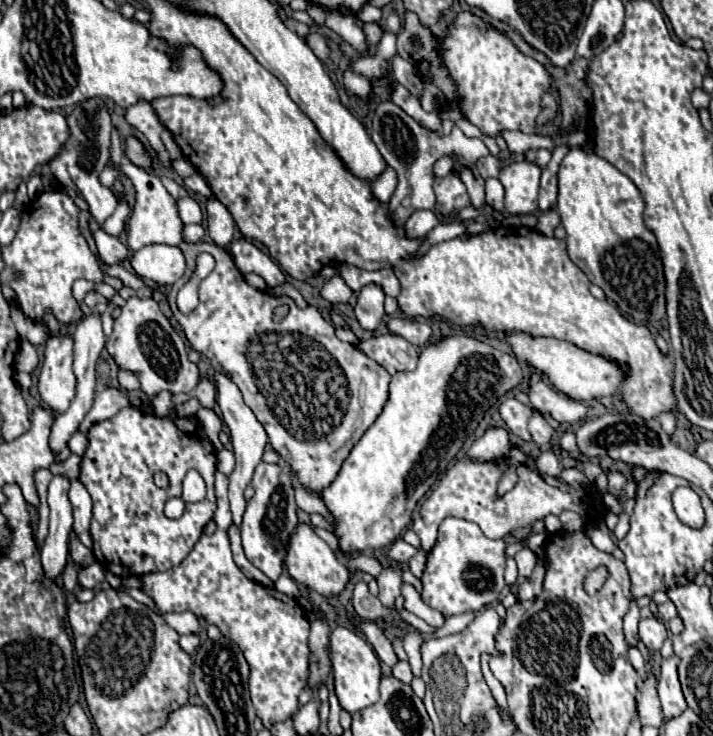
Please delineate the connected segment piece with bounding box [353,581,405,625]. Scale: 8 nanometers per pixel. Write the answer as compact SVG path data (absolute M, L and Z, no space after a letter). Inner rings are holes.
M359 581L355 585L355 591L353 591L353 607L355 607L355 613L361 617L361 619L369 619L369 621L375 621L375 619L383 619L387 623L393 623L393 625L405 625L399 617L397 611L389 611L381 605L381 601L377 597L373 597L367 589L367 583L365 581Z

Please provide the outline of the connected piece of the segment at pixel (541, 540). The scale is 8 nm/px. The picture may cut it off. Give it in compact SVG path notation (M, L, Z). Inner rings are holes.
M547 533L531 534L526 538L527 546L532 551L535 551L535 554L542 559L545 558L545 537L547 537Z

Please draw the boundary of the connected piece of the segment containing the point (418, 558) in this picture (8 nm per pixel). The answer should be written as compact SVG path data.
M419 549L411 559L409 559L409 569L411 569L411 573L415 575L415 577L421 577L421 573L423 573L423 569L425 569L425 557L427 557L427 553L423 551L423 549Z

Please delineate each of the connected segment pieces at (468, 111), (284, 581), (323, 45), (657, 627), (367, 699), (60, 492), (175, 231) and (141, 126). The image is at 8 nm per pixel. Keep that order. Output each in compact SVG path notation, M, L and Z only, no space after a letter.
M469 11L457 15L455 29L441 43L445 65L457 81L465 117L483 133L497 137L499 131L537 133L535 119L541 111L541 95L551 89L551 77L541 63L525 57L501 31L485 25Z
M283 573L283 575L273 583L273 587L275 587L279 593L285 593L285 595L289 595L289 597L293 597L293 599L299 597L297 583L295 583L289 575L285 575L285 573Z
M309 33L309 35L305 37L305 41L307 41L307 45L313 49L313 53L315 53L321 61L327 61L327 59L329 59L329 47L327 47L327 41L325 41L323 35L319 35L319 33Z
M641 619L639 621L639 637L649 651L659 651L663 641L667 639L667 629L659 619Z
M341 625L335 627L331 633L331 661L333 661L335 695L345 711L355 713L377 701L381 667L379 667L379 659L377 659L373 647L365 639L361 639L349 627L341 627Z
M55 475L49 483L49 535L41 547L41 563L45 575L49 579L57 579L63 567L67 565L69 555L69 531L73 527L73 509L67 497L69 479L63 475Z
M123 161L119 168L113 166L106 167L99 176L102 185L109 187L120 199L119 194L114 188L117 176L125 175L129 177L129 181L135 187L135 205L131 209L129 215L129 223L127 223L127 243L131 251L137 251L145 245L153 245L153 243L165 243L165 245L179 245L183 241L183 221L177 213L177 201L167 193L167 189L163 187L161 179L157 175L149 175L147 171Z
M137 101L137 105L131 105L127 109L125 117L133 127L137 127L147 137L149 145L157 151L161 165L171 169L171 157L169 157L169 153L167 153L167 149L165 149L165 145L163 145L163 141L159 137L165 127L161 125L161 121L159 121L157 113L153 111L153 107L147 101Z

